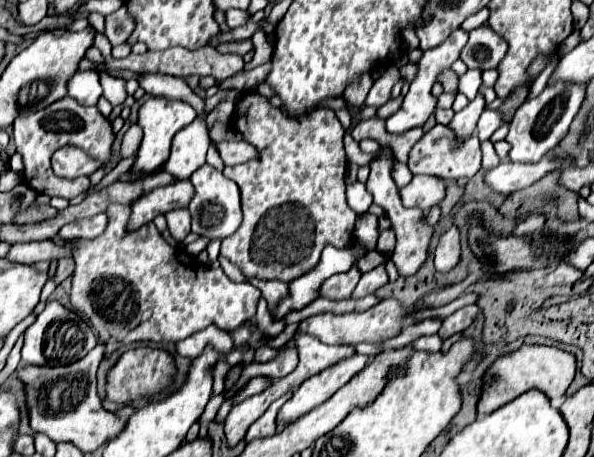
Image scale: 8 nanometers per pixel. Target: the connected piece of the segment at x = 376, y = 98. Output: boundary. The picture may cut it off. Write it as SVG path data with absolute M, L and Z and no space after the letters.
M388 68L386 74L380 80L376 80L374 86L370 88L368 98L366 98L366 106L380 108L384 102L388 102L390 100L390 90L398 82L398 78L400 78L400 72L396 68Z

